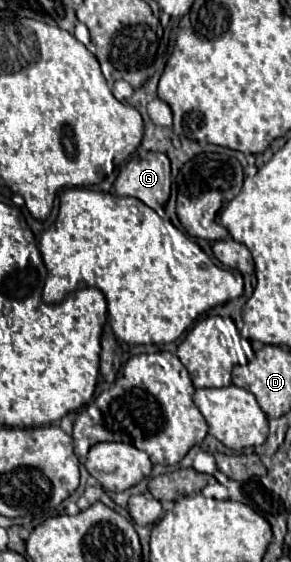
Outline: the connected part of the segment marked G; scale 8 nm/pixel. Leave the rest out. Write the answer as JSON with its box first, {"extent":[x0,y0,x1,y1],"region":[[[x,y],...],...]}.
{"extent":[114,152,170,218],"region":[[[146,152],[144,158],[132,158],[119,170],[114,188],[117,196],[138,198],[164,218],[170,184],[168,156],[162,152]]]}

